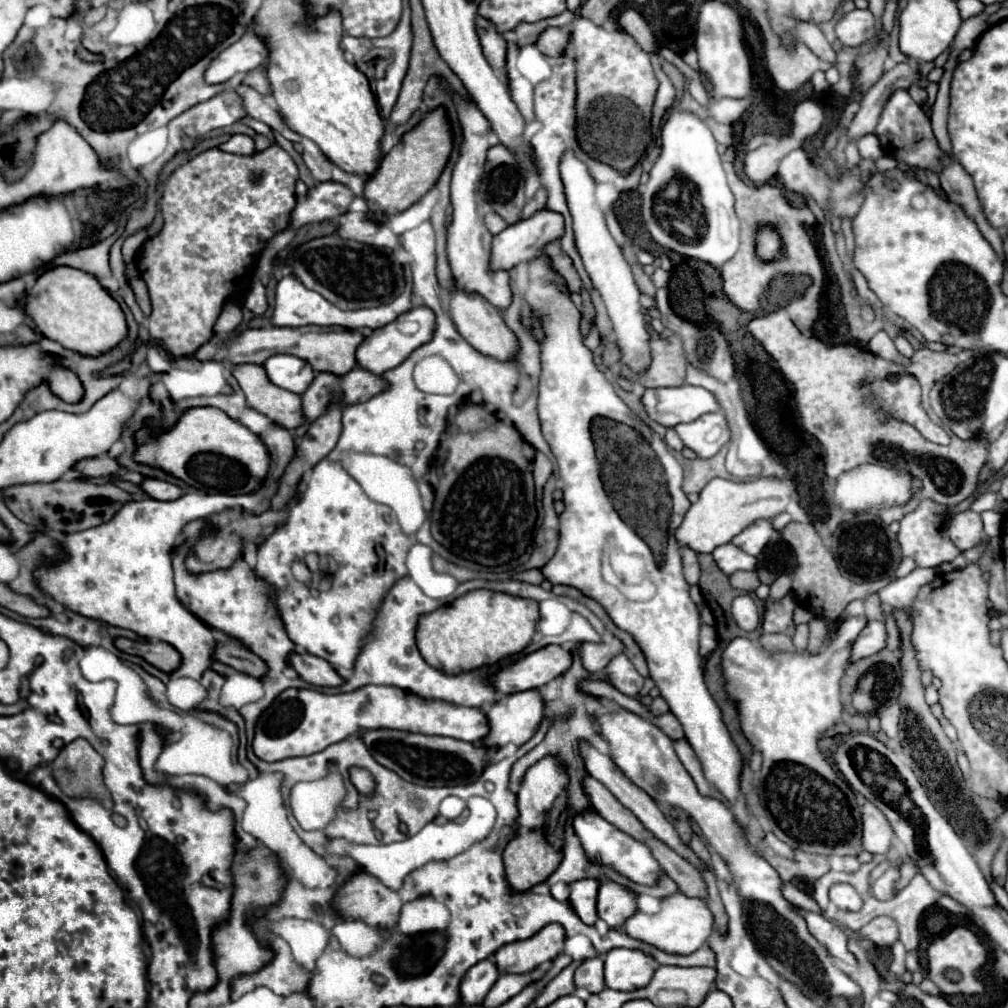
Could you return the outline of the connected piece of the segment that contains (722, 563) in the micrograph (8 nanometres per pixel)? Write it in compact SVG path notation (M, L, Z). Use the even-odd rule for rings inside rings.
M725 543L721 547L717 547L713 551L713 557L717 561L717 565L721 567L721 571L725 571L727 575L733 575L735 571L753 571L757 567L757 557L745 553L741 547L733 545L733 543Z

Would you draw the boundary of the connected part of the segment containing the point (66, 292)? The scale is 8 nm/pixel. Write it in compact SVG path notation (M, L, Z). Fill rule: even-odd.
M55 267L43 273L25 299L25 309L47 339L81 355L99 357L117 347L129 333L125 313L109 291L101 287L97 277L73 267Z

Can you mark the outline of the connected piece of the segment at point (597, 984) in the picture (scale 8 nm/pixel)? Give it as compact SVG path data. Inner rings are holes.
M591 957L585 959L575 971L575 985L587 987L591 993L599 993L605 989L605 975L603 975L603 959Z

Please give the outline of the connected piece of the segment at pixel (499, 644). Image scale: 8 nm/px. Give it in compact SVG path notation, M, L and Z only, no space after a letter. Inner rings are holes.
M477 589L455 599L451 605L425 615L417 629L417 647L421 647L423 659L433 669L457 675L483 665L495 665L497 661L523 651L535 635L537 621L537 601Z

